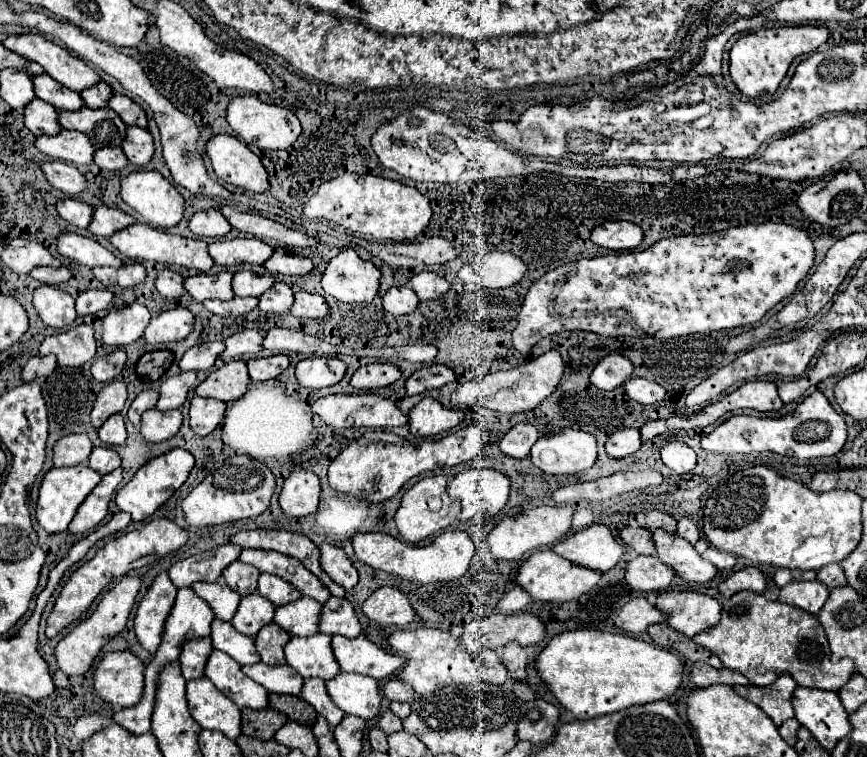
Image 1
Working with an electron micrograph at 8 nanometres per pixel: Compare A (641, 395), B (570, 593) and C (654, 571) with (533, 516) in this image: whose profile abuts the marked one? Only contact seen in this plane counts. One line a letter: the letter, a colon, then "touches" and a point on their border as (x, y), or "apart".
A: apart
B: touches (541, 549)
C: apart

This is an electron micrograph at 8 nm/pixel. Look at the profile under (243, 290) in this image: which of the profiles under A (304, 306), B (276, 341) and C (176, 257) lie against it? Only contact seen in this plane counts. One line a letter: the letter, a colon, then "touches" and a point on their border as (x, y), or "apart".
A: apart
B: apart
C: apart

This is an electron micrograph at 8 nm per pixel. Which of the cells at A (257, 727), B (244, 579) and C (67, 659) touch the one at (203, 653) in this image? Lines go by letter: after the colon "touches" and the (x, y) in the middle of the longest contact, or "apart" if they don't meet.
A: apart
B: apart
C: apart

